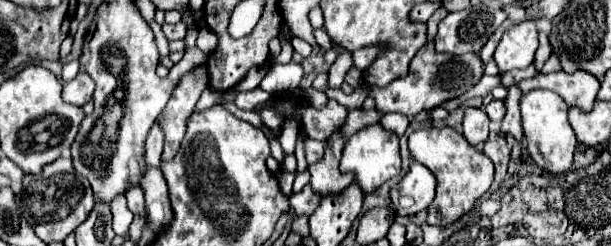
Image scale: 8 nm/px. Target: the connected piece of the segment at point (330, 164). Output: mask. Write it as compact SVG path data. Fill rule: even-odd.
M336 128L334 136L330 136L330 140L326 144L324 158L318 164L308 166L308 170L310 170L310 186L314 188L314 192L318 192L322 196L338 194L348 184L354 182L354 176L346 176L338 168L342 148L344 148L344 136L342 136L342 130Z

